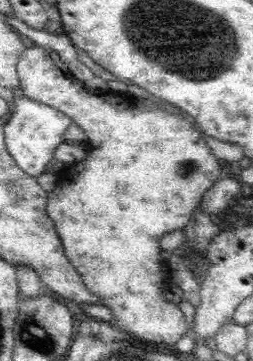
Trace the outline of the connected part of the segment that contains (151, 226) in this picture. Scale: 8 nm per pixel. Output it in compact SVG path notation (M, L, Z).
M36 45L33 48L27 47L22 61L19 61L18 64L18 80L20 81L19 92L35 101L44 103L60 111L63 115L66 115L83 134L85 134L85 140L82 147L86 151L86 155L82 160L75 160L75 163L70 163L59 174L58 185L53 191L48 192L48 201L46 205L47 214L55 220L55 226L58 227L59 236L61 236L63 244L65 244L67 248L67 255L70 255L75 266L84 274L83 278L86 279L87 286L91 288L91 291L99 292L99 294L105 296L105 306L113 311L115 317L118 317L115 319L114 325L126 331L131 329L133 335L137 333L139 339L143 339L147 341L147 343L175 344L178 339L189 332L187 331L187 323L185 322L185 318L179 306L169 305L158 297L159 292L166 288L166 281L171 277L168 265L159 256L159 251L161 251L161 249L158 248L158 241L163 234L178 231L181 230L182 227L185 227L185 225L189 223L192 213L198 209L203 194L208 189L211 189L218 181L223 179L219 159L211 153L209 144L207 145L207 139L203 137L199 131L196 131L192 121L184 115L169 112L151 102L141 100L141 102L138 103L137 99L127 94L122 95L120 92L114 92L111 89L88 89L83 82L80 82L72 76L72 73L67 69L66 65L60 61L58 54L52 49L43 49Z

